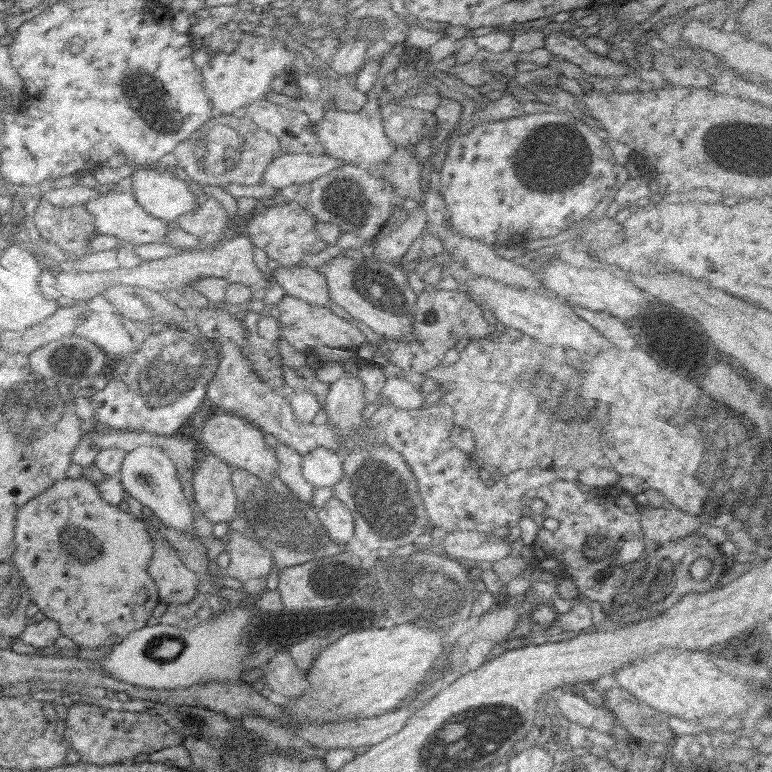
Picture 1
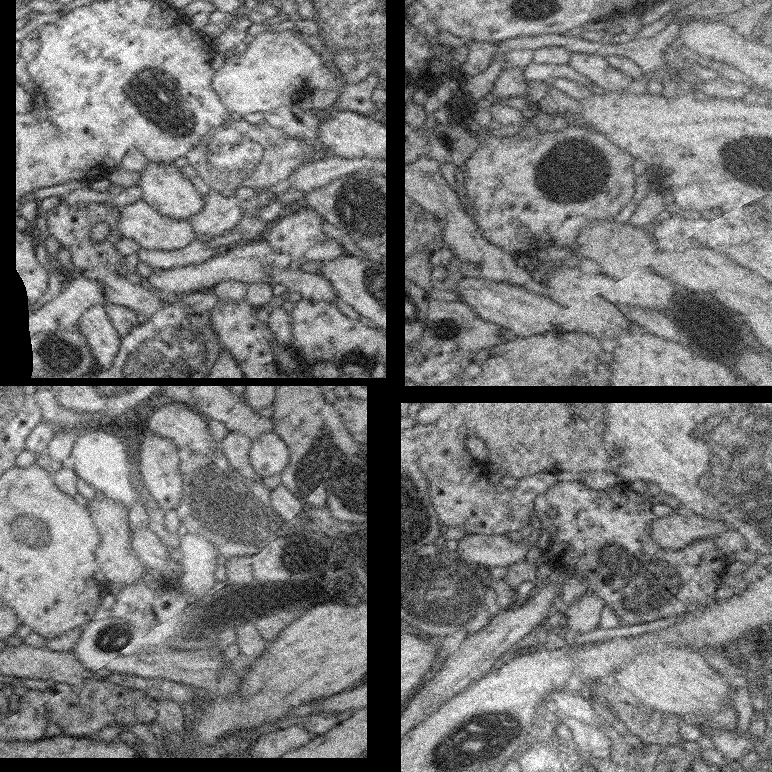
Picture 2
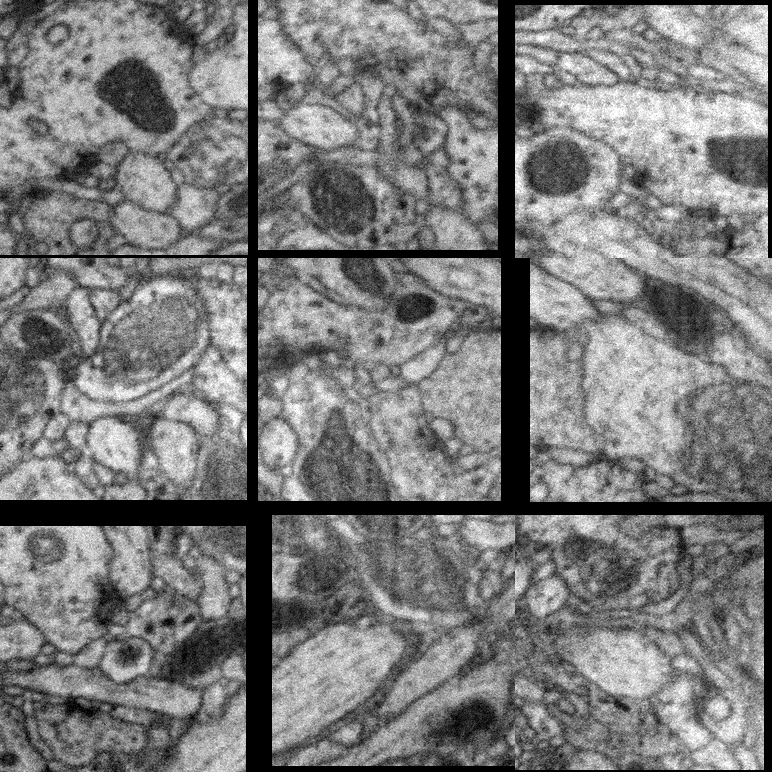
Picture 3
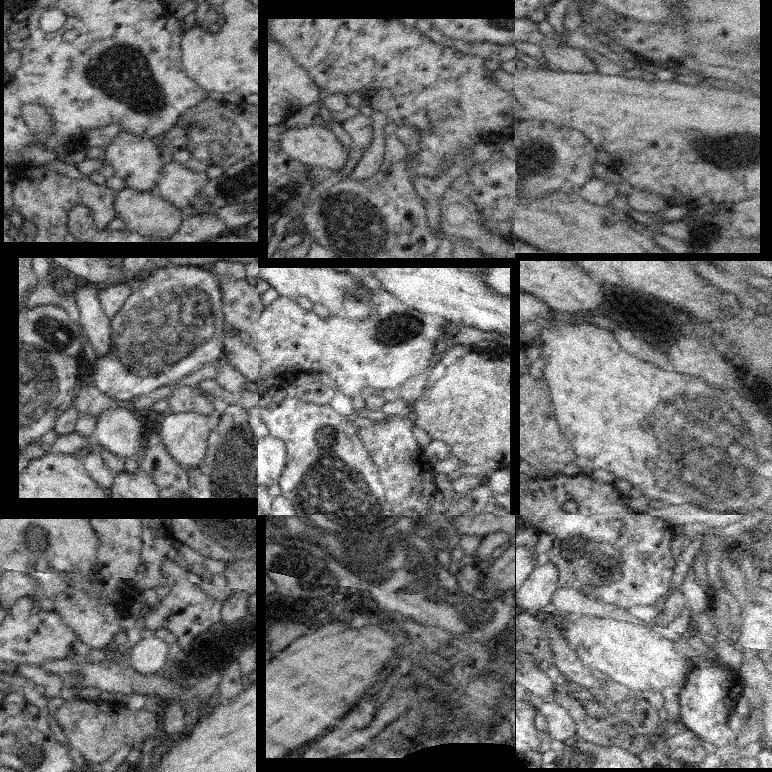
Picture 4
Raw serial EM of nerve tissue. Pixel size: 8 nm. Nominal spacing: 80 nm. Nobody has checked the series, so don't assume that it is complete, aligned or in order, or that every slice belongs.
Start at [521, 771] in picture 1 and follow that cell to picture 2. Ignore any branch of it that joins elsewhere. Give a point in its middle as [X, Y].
[540, 758]

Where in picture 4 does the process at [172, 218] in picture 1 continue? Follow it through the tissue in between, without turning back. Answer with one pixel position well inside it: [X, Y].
[138, 160]

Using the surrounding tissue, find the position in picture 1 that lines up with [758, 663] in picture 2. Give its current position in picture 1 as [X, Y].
[747, 659]

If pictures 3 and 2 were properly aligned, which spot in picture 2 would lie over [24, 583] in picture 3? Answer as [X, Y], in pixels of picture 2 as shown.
[4, 567]

